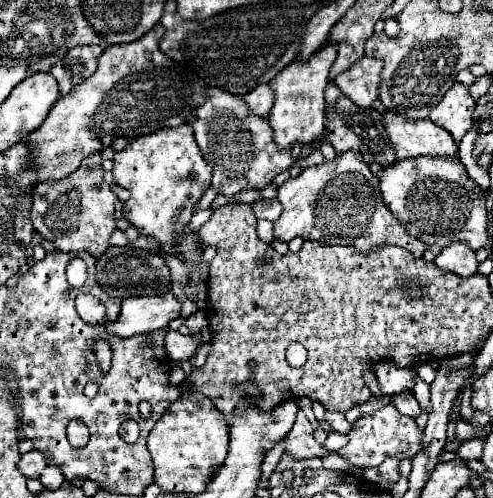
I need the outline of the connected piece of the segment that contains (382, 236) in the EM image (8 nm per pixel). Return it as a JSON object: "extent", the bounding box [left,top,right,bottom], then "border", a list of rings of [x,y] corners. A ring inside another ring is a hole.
{"extent":[274,150,426,258],"border":[[[346,150],[342,154],[336,154],[334,160],[324,160],[322,164],[314,168],[304,168],[298,178],[284,182],[278,188],[278,200],[282,204],[282,216],[274,222],[274,236],[290,242],[296,236],[302,236],[304,240],[318,240],[322,244],[342,244],[342,246],[354,246],[358,252],[372,252],[380,246],[402,246],[404,250],[410,250],[416,258],[420,258],[426,250],[426,244],[418,238],[412,238],[398,220],[388,212],[388,208],[382,202],[380,182],[370,172],[366,162],[360,162],[352,150]]]}

